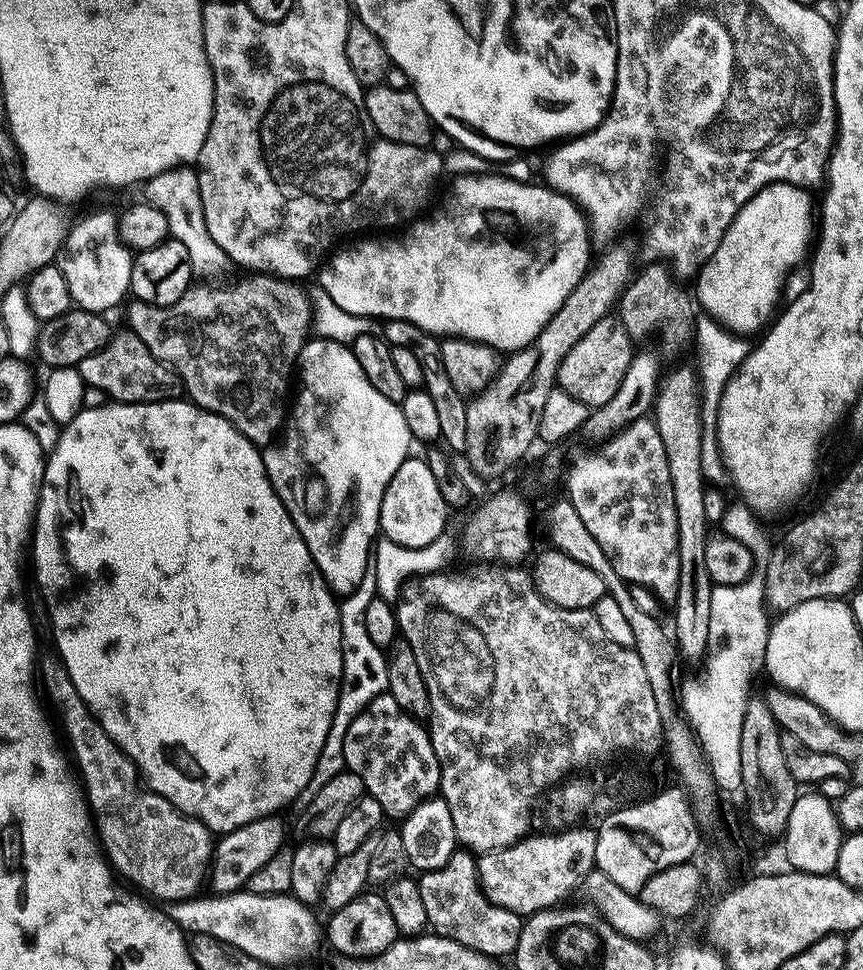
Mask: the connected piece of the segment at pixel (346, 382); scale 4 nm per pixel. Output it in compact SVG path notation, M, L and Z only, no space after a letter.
M323 338L309 339L305 343L304 349L300 351L298 384L299 380L300 389L297 392L295 389L294 399L291 401L290 411L287 413L286 423L282 431L277 439L263 449L264 465L266 466L266 474L278 494L278 498L286 506L290 518L294 518L294 526L298 526L298 534L302 534L302 538L306 542L306 546L310 550L310 554L314 558L322 578L327 582L329 590L337 597L343 598L356 590L359 583L362 582L362 576L366 572L369 549L380 532L380 511L382 510L382 498L386 494L386 486L390 486L390 478L394 478L394 473L398 471L398 466L402 466L402 462L409 459L411 452L408 451L414 447L414 441L410 434L410 426L406 426L406 418L402 418L399 403L386 398L386 394L380 393L379 390L374 390L373 384L370 383L370 378L366 378L366 374L362 371L362 366L358 366L358 358L354 358L349 345L339 344L333 340Z

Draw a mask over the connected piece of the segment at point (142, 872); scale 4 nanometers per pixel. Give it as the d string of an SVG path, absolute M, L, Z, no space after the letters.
M55 655L48 656L45 660L43 657L39 661L38 676L42 681L43 695L45 697L48 695L52 699L53 706L60 708L60 720L64 723L64 732L68 735L69 742L72 743L70 756L78 769L79 779L83 783L88 798L88 806L92 809L92 819L113 869L121 877L124 875L126 879L133 880L137 884L135 887L141 893L149 897L157 896L157 898L152 897L157 901L173 902L195 897L201 891L199 888L203 884L205 887L210 876L214 855L213 833L209 832L203 822L185 816L170 802L166 802L166 798L162 798L156 792L149 792L143 783L138 782L136 765L109 738L106 730L102 730L102 726L94 718L92 711L82 702L82 694L74 690L74 682L70 674Z

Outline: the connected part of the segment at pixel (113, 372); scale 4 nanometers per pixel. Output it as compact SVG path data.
M130 330L123 331L113 331L108 337L108 345L82 358L78 369L85 384L98 386L98 390L106 390L113 401L121 404L153 404L159 400L181 399L185 391L180 375L154 358L154 354L146 350L146 342L142 342L138 334Z

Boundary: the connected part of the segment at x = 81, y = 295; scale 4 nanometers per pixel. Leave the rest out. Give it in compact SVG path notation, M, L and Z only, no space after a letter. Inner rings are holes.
M94 212L85 220L71 225L64 247L58 253L58 266L70 286L75 307L86 312L108 314L111 308L125 303L132 286L133 253L123 242L116 230L117 217L108 212Z

